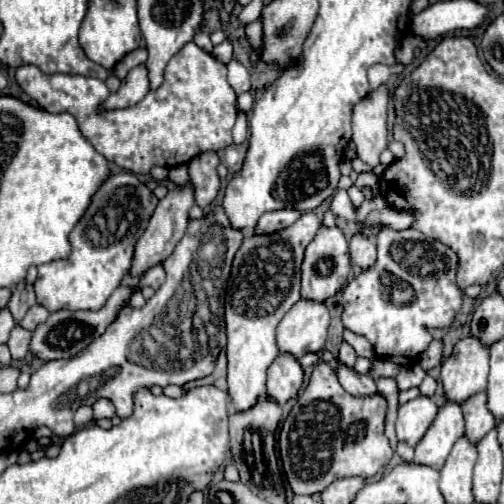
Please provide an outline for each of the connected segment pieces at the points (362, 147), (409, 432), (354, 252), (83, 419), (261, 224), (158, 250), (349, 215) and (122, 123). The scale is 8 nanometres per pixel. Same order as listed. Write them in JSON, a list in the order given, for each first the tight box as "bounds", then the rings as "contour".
[{"bounds":[352,85,388,163],"contour":[[[384,85],[372,91],[354,107],[352,141],[356,143],[357,157],[364,163],[376,163],[378,155],[386,149],[386,107],[388,91]]]},{"bounds":[396,395,438,447],"contour":[[[424,395],[400,405],[396,419],[398,441],[404,441],[414,447],[424,437],[426,429],[432,425],[436,411],[438,411],[436,403]]]},{"bounds":[350,229,376,269],"contour":[[[360,229],[354,231],[350,239],[350,259],[364,269],[374,265],[376,261],[376,243]]]},{"bounds":[74,407,94,429],"contour":[[[80,407],[80,409],[76,411],[76,415],[74,415],[74,423],[76,423],[78,429],[84,427],[84,425],[90,425],[92,421],[94,421],[94,411],[92,411],[92,407]]]},{"bounds":[256,209,302,233],"contour":[[[298,209],[268,211],[260,217],[260,221],[256,225],[256,233],[272,233],[276,229],[284,229],[284,227],[292,225],[300,215],[302,215],[302,211],[298,211]]]},{"bounds":[128,185,194,277],"contour":[[[192,185],[184,187],[184,189],[174,189],[170,191],[154,209],[146,231],[142,233],[142,237],[136,241],[134,247],[134,257],[132,257],[132,265],[128,269],[130,277],[140,277],[142,273],[146,273],[148,269],[160,265],[164,259],[168,259],[174,251],[174,247],[178,245],[178,241],[184,235],[184,229],[188,225],[188,211],[194,205],[194,191]]]},{"bounds":[330,189,356,219],"contour":[[[344,189],[336,191],[330,207],[332,207],[334,215],[338,215],[338,217],[344,217],[344,219],[354,219],[356,217],[354,209],[352,209],[352,203],[350,203],[350,197],[348,197],[348,193]]]},{"bounds":[16,43,236,175],"contour":[[[186,43],[166,65],[164,83],[154,91],[156,99],[152,99],[152,91],[150,91],[134,107],[114,109],[114,111],[106,111],[100,115],[96,107],[100,105],[102,93],[108,93],[108,87],[104,85],[104,81],[96,77],[80,77],[80,75],[76,77],[76,75],[60,75],[60,73],[44,75],[38,67],[32,67],[32,65],[24,65],[16,69],[16,81],[30,99],[34,99],[48,113],[74,115],[80,127],[80,133],[92,143],[92,147],[100,155],[104,155],[110,163],[136,175],[148,175],[150,169],[156,165],[166,167],[166,169],[186,165],[200,153],[220,151],[232,145],[232,127],[236,121],[236,93],[230,87],[226,75],[228,75],[228,69],[222,61],[218,61],[214,55],[200,49],[196,43]]]}]

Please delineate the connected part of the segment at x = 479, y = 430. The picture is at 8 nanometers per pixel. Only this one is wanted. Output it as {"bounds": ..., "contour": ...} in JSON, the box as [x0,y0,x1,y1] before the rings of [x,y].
{"bounds":[462,391,496,443],"contour":[[[480,391],[476,395],[472,395],[470,399],[466,399],[462,403],[462,411],[464,411],[464,421],[466,421],[466,437],[472,443],[478,443],[490,429],[496,427],[496,419],[494,415],[488,411],[486,407],[486,391]]]}

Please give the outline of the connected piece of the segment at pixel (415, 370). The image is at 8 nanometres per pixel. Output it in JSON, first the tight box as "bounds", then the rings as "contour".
{"bounds":[396,365,426,389],"contour":[[[410,365],[408,369],[400,369],[398,377],[396,377],[396,383],[398,383],[398,389],[410,389],[410,387],[418,387],[424,379],[426,371],[420,367],[420,365]]]}

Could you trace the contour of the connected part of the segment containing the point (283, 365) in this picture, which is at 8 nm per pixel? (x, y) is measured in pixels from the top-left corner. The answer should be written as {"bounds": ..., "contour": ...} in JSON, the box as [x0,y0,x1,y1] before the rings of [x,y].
{"bounds":[266,353,304,403],"contour":[[[280,353],[268,367],[268,389],[266,395],[276,403],[286,403],[302,387],[304,369],[292,353]]]}

